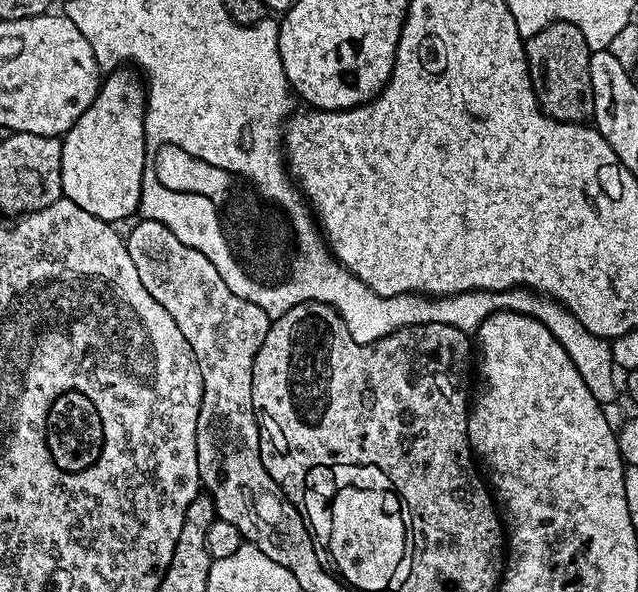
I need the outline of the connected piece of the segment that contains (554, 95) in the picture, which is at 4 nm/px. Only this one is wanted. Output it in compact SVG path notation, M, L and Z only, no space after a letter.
M558 21L526 38L525 44L531 86L543 114L574 125L590 122L593 118L593 83L589 79L589 59L593 50L585 43L583 31L573 23Z

